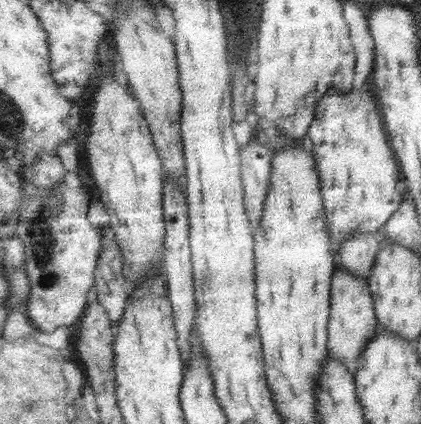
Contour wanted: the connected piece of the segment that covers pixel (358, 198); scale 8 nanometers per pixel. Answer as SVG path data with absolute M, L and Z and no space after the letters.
M331 87L318 102L318 112L310 126L309 143L321 178L325 218L337 258L336 270L341 268L338 250L343 248L343 242L355 234L379 234L403 200L400 164L389 146L379 113L369 90L353 88L342 93Z

